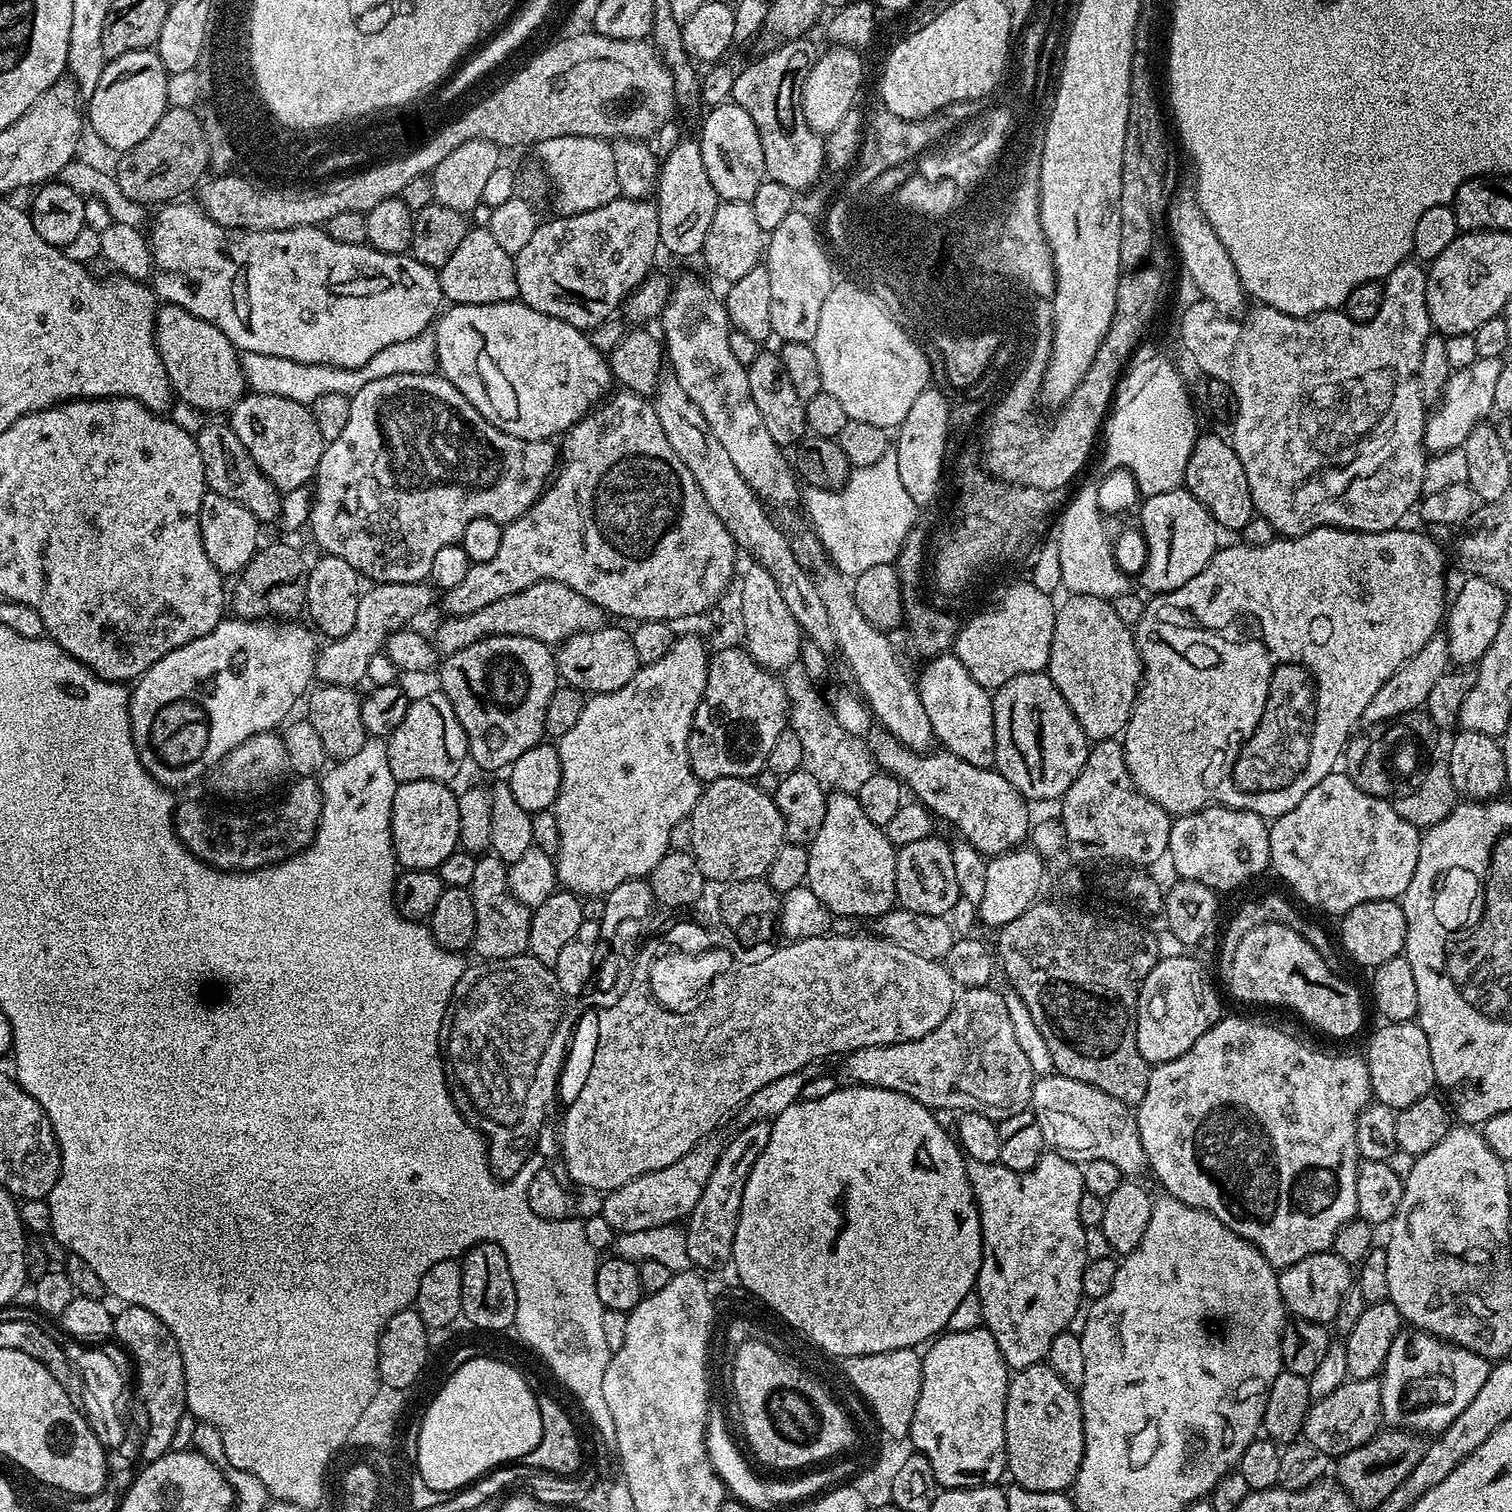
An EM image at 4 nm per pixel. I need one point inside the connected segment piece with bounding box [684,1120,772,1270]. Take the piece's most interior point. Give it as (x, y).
(710, 1228)

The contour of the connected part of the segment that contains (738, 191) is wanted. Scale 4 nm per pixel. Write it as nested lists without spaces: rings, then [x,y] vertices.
[[[731,102],[709,107],[707,111],[700,124],[698,139],[706,175],[710,177],[710,186],[714,186],[721,201],[750,202],[758,186],[766,178],[758,126],[754,126],[750,114],[746,114],[742,106]]]

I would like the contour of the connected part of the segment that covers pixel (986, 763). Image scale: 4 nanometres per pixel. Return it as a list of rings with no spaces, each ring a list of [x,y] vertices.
[[[955,654],[936,656],[929,659],[923,667],[920,680],[918,676],[915,685],[922,698],[922,706],[926,706],[926,715],[930,718],[930,726],[937,741],[947,751],[970,762],[970,766],[992,768],[996,762],[996,747],[994,710],[989,689],[970,678],[966,666],[962,666]]]

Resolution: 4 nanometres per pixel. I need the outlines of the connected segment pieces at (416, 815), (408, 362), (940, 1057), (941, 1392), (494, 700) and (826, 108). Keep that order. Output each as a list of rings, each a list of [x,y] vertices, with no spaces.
[[[411,780],[405,784],[397,783],[396,793],[394,794],[394,806],[392,807],[392,848],[396,852],[396,863],[401,869],[410,868],[431,868],[439,869],[442,862],[446,862],[446,858],[450,858],[450,854],[457,851],[460,842],[460,819],[458,818],[458,802],[456,801],[457,793],[451,792],[447,783],[438,780]]]
[[[429,330],[410,338],[406,342],[398,342],[394,346],[386,346],[386,350],[378,350],[370,362],[361,368],[335,368],[329,364],[307,364],[294,362],[290,358],[274,358],[274,354],[243,353],[240,365],[244,371],[245,385],[255,394],[278,394],[278,398],[290,398],[290,402],[311,405],[322,394],[342,394],[351,397],[353,392],[362,390],[370,382],[378,378],[394,378],[394,374],[426,374],[437,367],[436,334]]]
[[[995,987],[966,988],[957,995],[950,1014],[930,1034],[910,1042],[859,1048],[843,1057],[844,1072],[851,1083],[866,1088],[885,1088],[906,1094],[933,1110],[953,1108],[953,1113],[977,1112],[994,1121],[1002,1121],[1019,1112],[1029,1111],[1034,1073],[1026,1054],[1014,1038],[1014,1026],[1006,1012],[1003,991]]]
[[[981,1326],[965,1332],[945,1331],[935,1337],[927,1345],[923,1353],[921,1362],[922,1380],[921,1393],[918,1394],[917,1405],[914,1406],[913,1420],[910,1422],[908,1439],[912,1441],[913,1449],[930,1462],[930,1470],[934,1470],[934,1478],[941,1489],[946,1488],[983,1488],[985,1486],[996,1486],[1001,1483],[1000,1479],[1005,1479],[1008,1459],[1006,1458],[1006,1430],[1004,1429],[1004,1415],[1006,1414],[1006,1394],[1008,1393],[1008,1382],[1010,1379],[1010,1369],[1005,1364],[1002,1354],[998,1350],[998,1342],[988,1332],[988,1329]]]
[[[521,636],[482,638],[462,650],[445,655],[439,665],[439,672],[439,691],[444,693],[450,706],[454,706],[454,714],[468,739],[471,763],[476,763],[488,772],[496,772],[499,768],[504,770],[515,760],[522,758],[526,750],[545,739],[547,707],[550,706],[551,696],[558,687],[556,657],[549,645]]]
[[[832,46],[829,49],[829,52],[821,51],[813,60],[808,77],[800,88],[800,106],[804,110],[804,120],[815,132],[821,134],[829,134],[835,130],[845,117],[846,110],[854,108],[857,103],[855,102],[856,95],[860,92],[860,83],[864,80],[864,64],[860,61],[861,53],[857,49],[847,46]]]

